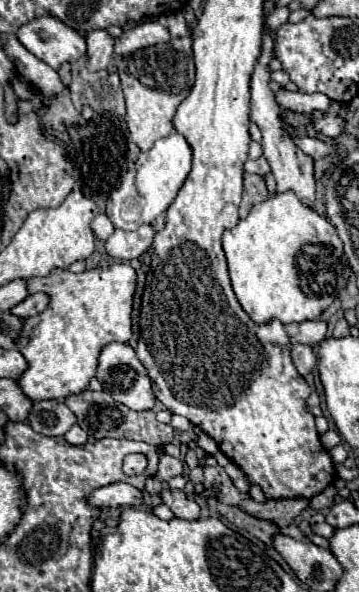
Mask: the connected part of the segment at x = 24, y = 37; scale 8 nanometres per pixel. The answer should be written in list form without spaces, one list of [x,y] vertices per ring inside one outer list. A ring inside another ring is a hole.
[[[53,16],[27,22],[17,30],[17,40],[51,68],[85,56],[85,38]]]

